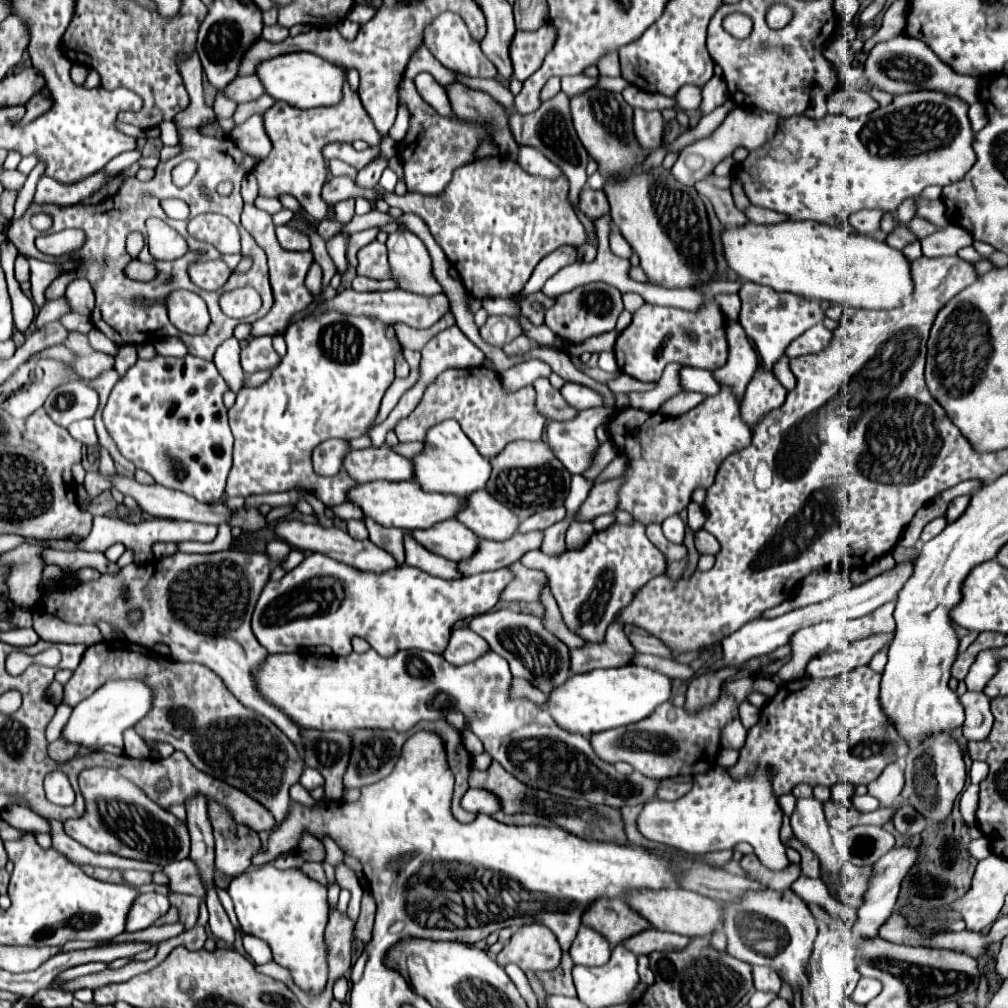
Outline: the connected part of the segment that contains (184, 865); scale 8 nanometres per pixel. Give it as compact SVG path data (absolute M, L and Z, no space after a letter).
M190 859L176 861L170 867L164 869L168 877L168 889L172 893L182 893L182 895L194 895L194 897L204 897L204 887L202 881L198 879L198 869L190 863Z

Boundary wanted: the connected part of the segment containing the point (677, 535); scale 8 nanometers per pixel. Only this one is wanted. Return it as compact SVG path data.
M672 515L670 519L666 519L662 523L662 531L664 531L666 539L672 541L672 543L682 543L684 541L684 529L686 529L686 525L682 523L682 519L678 515Z

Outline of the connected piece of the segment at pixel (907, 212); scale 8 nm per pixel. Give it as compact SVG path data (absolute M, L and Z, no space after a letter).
M906 199L906 203L902 203L896 211L896 219L908 223L912 217L914 217L914 199Z

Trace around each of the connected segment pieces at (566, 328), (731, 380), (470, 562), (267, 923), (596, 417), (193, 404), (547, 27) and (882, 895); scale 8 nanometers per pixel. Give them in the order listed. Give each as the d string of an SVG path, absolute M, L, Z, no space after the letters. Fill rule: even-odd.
M590 283L576 287L574 291L560 295L556 299L556 305L546 311L546 325L560 337L572 343L586 341L592 335L600 335L606 331L612 331L616 325L618 315L624 311L622 305L622 293L616 287L610 287L606 283Z
M728 321L726 337L730 345L728 361L722 369L712 371L712 375L718 385L734 391L734 397L738 399L738 403L742 403L746 385L750 383L759 364L758 354L752 343L748 343L746 333L742 331L742 325L738 321Z
M516 533L508 541L488 541L478 539L478 549L468 559L456 563L460 575L476 575L486 571L502 569L514 561L518 561L526 551L538 549L542 545L542 533Z
M266 863L262 867L252 865L242 875L234 877L228 887L228 893L234 901L234 911L244 935L252 935L266 941L272 949L274 961L280 963L282 967L288 967L292 971L294 981L304 991L308 993L322 991L322 985L326 985L326 973L328 973L326 943L324 943L324 929L328 923L328 887L306 877L300 869L280 871L272 863Z
M592 407L578 411L574 419L568 421L550 421L546 427L548 447L570 473L582 473L590 467L594 451L598 449L596 429L608 422L612 409Z
M162 355L152 359L138 359L114 385L102 413L104 425L118 451L138 469L150 473L158 485L188 493L202 503L218 503L224 493L228 471L232 467L234 443L232 431L228 427L228 409L222 401L226 391L230 391L230 387L212 361L204 361L192 355L180 359Z
M544 23L536 31L516 31L512 41L512 65L514 79L526 81L540 65L544 55L556 43L556 27L552 23Z
M894 847L894 851L888 851L882 859L878 859L878 863L874 863L872 875L870 875L870 883L868 889L864 893L864 903L856 909L856 923L852 927L854 933L858 933L860 937L872 939L878 937L878 929L886 923L886 919L890 917L898 891L900 891L900 883L906 875L906 871L912 867L914 859L918 857L918 851L914 847Z

